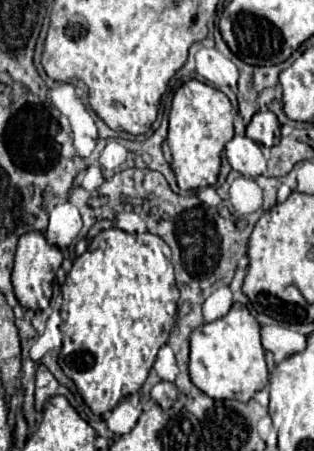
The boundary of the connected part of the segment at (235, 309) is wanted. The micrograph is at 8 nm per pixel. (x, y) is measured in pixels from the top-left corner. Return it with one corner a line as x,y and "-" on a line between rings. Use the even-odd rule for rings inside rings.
234,304
224,318
192,330
188,370
192,384
214,400
248,402
268,384
264,348
260,344
260,326
246,306

